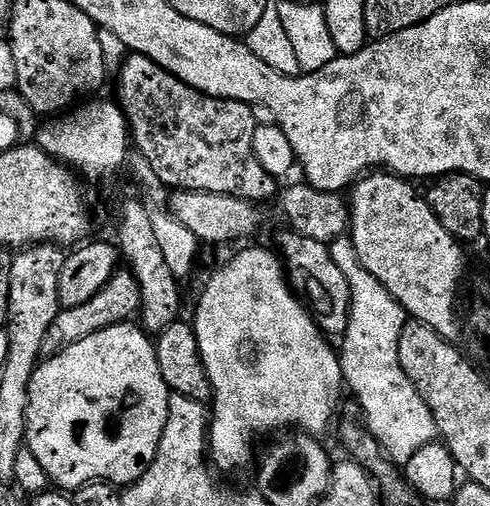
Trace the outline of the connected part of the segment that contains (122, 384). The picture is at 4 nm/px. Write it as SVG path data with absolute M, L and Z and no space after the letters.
M136 323L99 330L99 334L91 334L91 338L64 348L58 356L42 359L33 371L25 427L27 450L39 458L39 466L47 470L50 481L58 489L76 490L97 480L128 486L143 478L151 462L155 462L167 426L170 395L159 370L154 341Z

